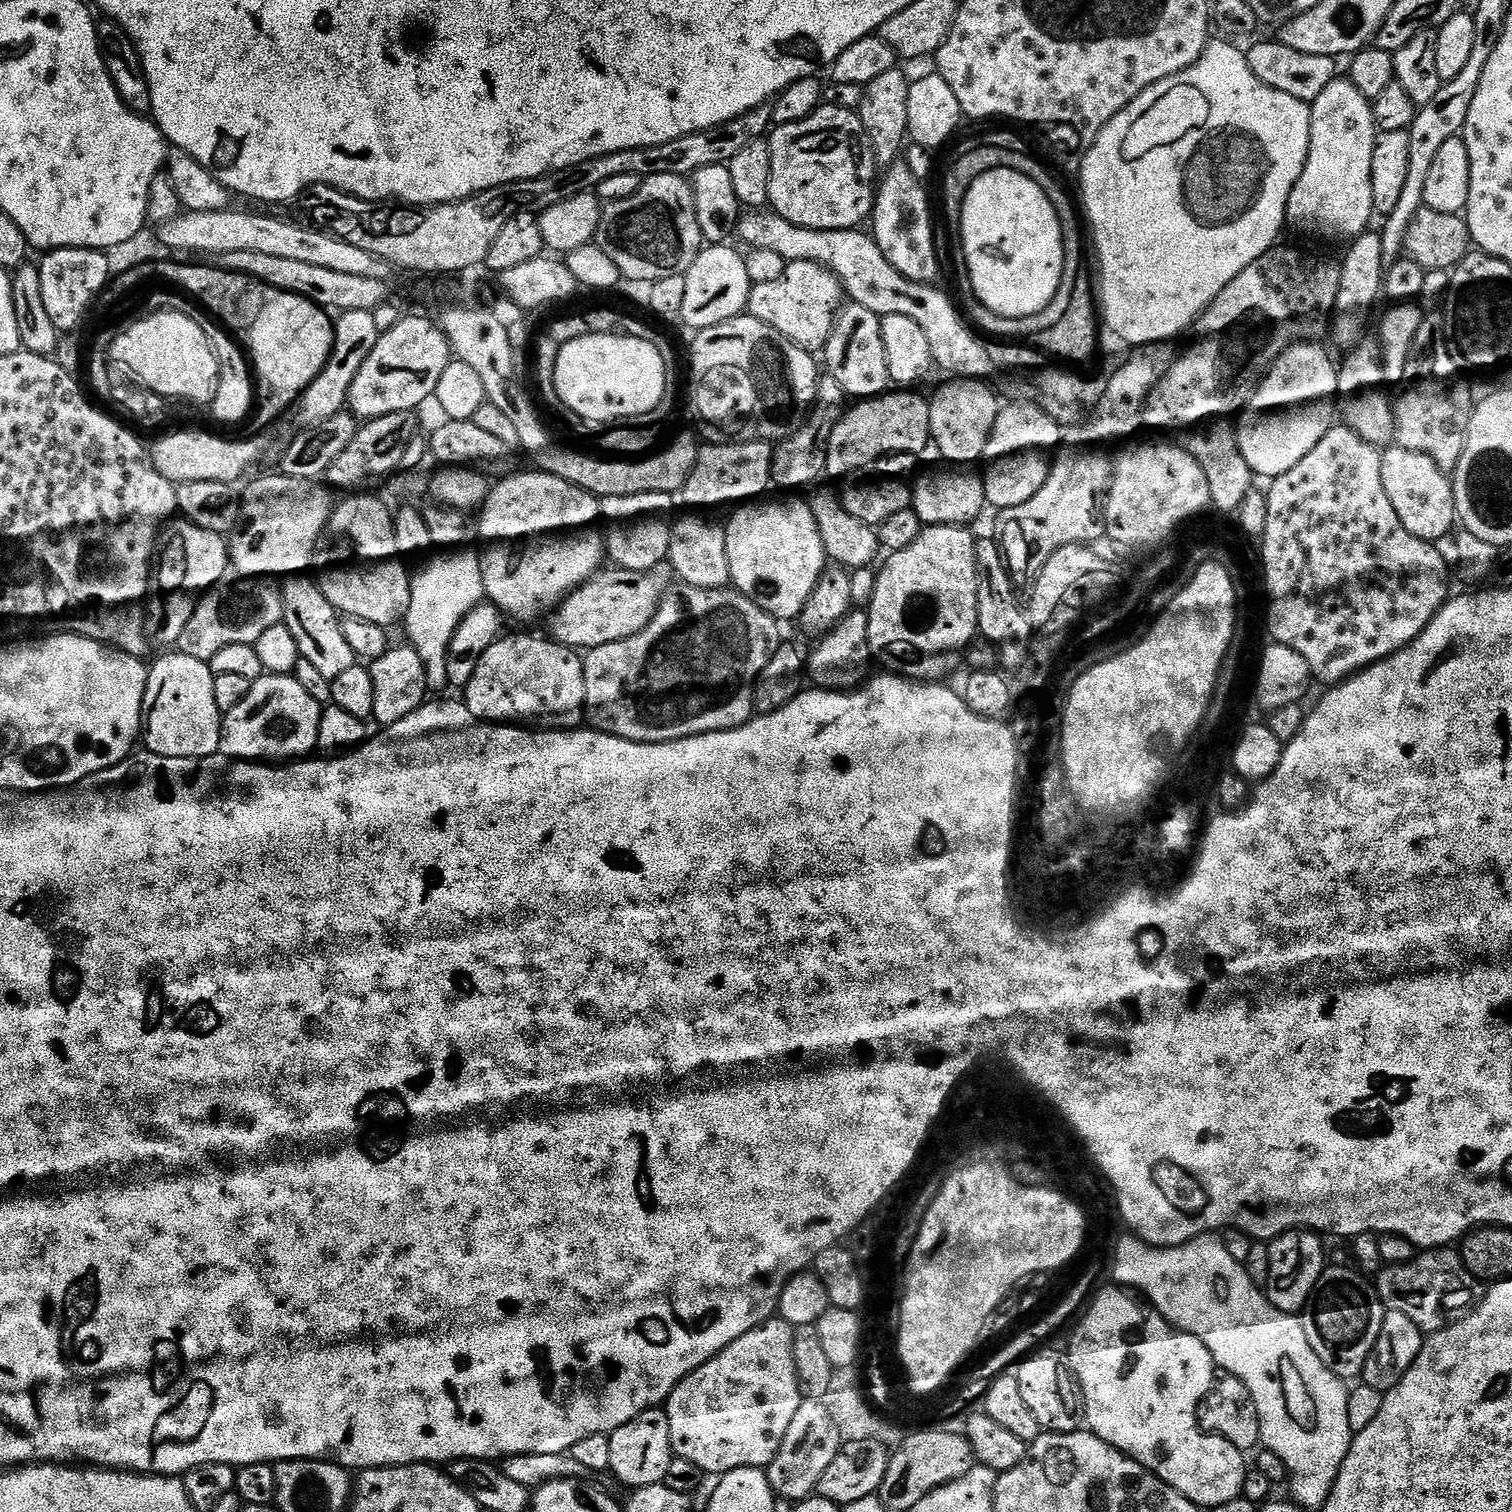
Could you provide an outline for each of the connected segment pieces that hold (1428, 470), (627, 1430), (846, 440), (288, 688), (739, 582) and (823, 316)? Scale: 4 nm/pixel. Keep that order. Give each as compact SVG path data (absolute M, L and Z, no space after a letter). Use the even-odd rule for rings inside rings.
M1397 446L1389 447L1381 455L1380 465L1386 498L1390 498L1398 518L1402 518L1402 526L1406 526L1414 538L1435 542L1453 531L1452 523L1455 525L1458 517L1449 473L1438 470L1426 454Z
M663 1407L639 1412L633 1420L626 1422L626 1426L618 1426L618 1430L608 1436L608 1441L611 1475L616 1475L628 1490L664 1483L674 1453L670 1442L668 1413Z
M889 390L882 396L853 403L856 405L827 433L825 473L829 477L848 476L899 449L900 440L925 439L930 433L930 403L912 391L916 390Z
M265 674L255 681L248 697L235 712L229 712L222 720L222 748L236 762L296 762L317 751L320 743L320 718L322 707L302 688L292 676Z
M792 500L789 504L760 504L764 502L752 502L747 506L740 506L735 509L736 512L729 518L728 524L724 528L726 534L726 558L730 558L730 574L732 575L732 584L735 591L741 592L744 596L750 597L763 612L769 612L777 621L783 620L795 621L800 615L800 611L806 606L810 594L816 588L816 583L820 581L820 576L826 571L826 553L822 534L818 530L818 522L814 518L811 507L807 503L803 504L800 500Z
M792 262L774 282L752 285L747 311L766 322L799 348L815 353L828 343L838 315L836 303L842 299L840 281L827 267L811 262ZM817 348L817 349L816 349Z

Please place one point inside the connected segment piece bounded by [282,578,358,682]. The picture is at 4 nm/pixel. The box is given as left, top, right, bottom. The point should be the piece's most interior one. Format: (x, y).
(317, 627)

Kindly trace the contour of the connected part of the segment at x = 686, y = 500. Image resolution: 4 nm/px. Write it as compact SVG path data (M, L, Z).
M760 438L745 439L745 444L736 442L720 442L724 444L708 444L699 449L696 454L696 464L692 472L684 480L684 485L675 493L677 500L684 510L700 510L696 508L720 508L723 504L739 505L741 502L752 502L763 494L772 484L772 450L773 445Z

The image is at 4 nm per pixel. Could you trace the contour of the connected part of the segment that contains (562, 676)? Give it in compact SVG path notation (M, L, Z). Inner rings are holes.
M506 636L497 638L485 652L479 653L478 659L475 661L475 664L477 663L476 669L473 670L472 677L468 680L468 689L464 692L463 707L468 708L470 714L474 714L479 720L485 722L528 722L524 720L533 720L536 723L533 725L543 726L548 730L572 730L577 726L583 725L586 720L586 709L584 707L586 678L584 677L584 662L581 653L567 643L557 642L555 639L552 641L543 640L540 636Z

